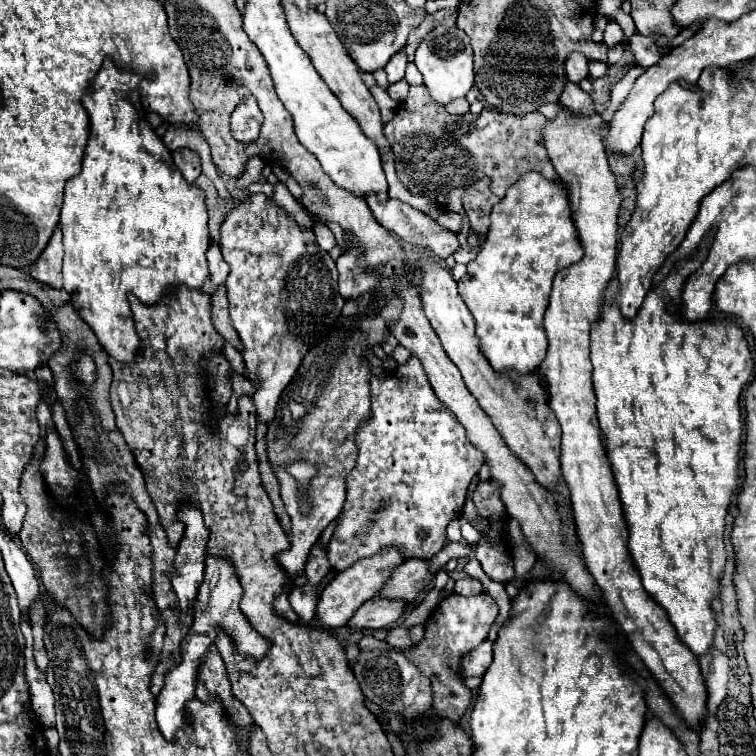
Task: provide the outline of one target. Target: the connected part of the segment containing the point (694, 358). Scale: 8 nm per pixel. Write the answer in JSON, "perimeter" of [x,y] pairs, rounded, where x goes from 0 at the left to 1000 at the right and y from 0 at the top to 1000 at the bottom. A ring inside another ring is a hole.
{"perimeter":[[[937,317],[926,323],[926,339],[894,349],[886,365],[857,386],[836,423],[828,423],[817,413],[817,405],[807,402],[796,407],[794,426],[780,442],[791,556],[802,574],[802,598],[831,693],[831,730],[849,762],[854,783],[884,810],[897,844],[921,868],[931,868],[944,857],[950,812],[942,796],[952,788],[952,765],[963,743],[958,725],[958,685],[979,638],[979,521],[997,487],[995,468],[974,426],[907,426],[881,413],[881,399],[899,397],[902,376],[907,365],[929,349],[937,323]]]}

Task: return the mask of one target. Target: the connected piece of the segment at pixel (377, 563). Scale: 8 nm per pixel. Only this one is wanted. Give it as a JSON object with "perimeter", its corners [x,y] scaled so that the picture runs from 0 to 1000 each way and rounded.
{"perimeter":[[[508,728],[500,735],[476,741],[474,746],[466,746],[460,754],[444,759],[431,778],[426,780],[423,788],[423,802],[418,807],[418,820],[426,831],[450,831],[458,828],[460,817],[468,812],[471,804],[476,804],[484,794],[489,794],[511,770],[511,765],[516,762],[516,757],[532,746],[532,735],[524,728]]]}

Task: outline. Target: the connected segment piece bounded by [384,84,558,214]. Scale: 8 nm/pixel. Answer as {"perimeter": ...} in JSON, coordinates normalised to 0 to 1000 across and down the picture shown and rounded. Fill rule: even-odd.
{"perimeter":[[[542,114],[540,130],[526,140],[524,153],[508,167],[508,177],[513,188],[519,190],[521,201],[521,214],[524,214],[524,230],[532,238],[532,243],[545,254],[545,257],[558,257],[569,259],[574,257],[574,265],[587,275],[598,278],[606,283],[614,283],[611,278],[611,257],[614,251],[627,243],[630,238],[646,233],[648,251],[656,254],[659,259],[667,259],[669,251],[698,225],[714,228],[725,238],[738,238],[738,230],[725,209],[720,183],[717,183],[717,169],[725,161],[722,153],[714,148],[701,148],[698,153],[677,153],[677,151],[659,151],[651,146],[638,146],[635,151],[616,151],[614,153],[598,153],[590,148],[587,140],[577,138],[569,132],[569,124],[563,114]]]}

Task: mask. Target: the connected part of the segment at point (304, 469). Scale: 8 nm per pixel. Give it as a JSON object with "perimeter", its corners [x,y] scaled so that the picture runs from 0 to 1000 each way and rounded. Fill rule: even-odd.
{"perimeter":[[[386,611],[381,619],[378,619],[394,638],[405,638],[410,635],[415,627],[418,627],[418,619],[407,611]]]}

